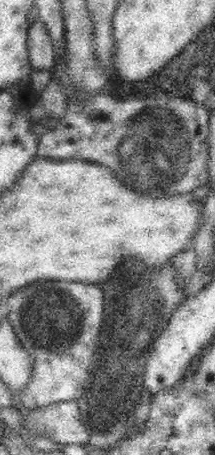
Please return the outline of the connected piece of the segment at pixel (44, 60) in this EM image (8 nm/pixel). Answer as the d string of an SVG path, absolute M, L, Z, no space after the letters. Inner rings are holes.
M37 21L33 27L29 27L27 37L27 59L33 69L51 69L55 67L53 57L53 43L43 25Z

